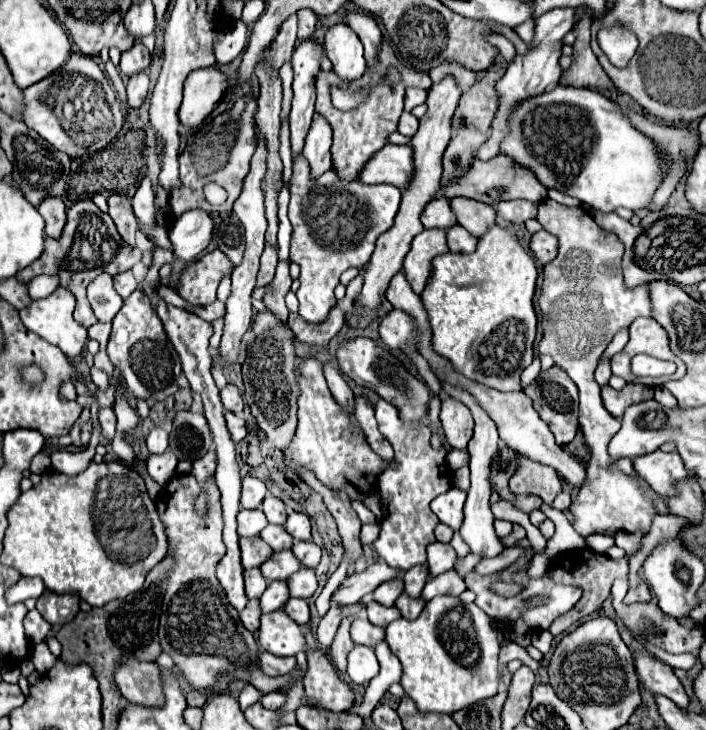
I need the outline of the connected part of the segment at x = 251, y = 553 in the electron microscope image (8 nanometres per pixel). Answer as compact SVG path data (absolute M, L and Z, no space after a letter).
M259 536L257 538L241 538L241 564L245 570L259 568L271 554L271 546L267 546Z

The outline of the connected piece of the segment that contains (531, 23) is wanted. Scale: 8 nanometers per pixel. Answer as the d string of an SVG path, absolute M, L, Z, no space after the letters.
M533 18L513 28L513 31L526 43L530 43L534 36L535 20Z

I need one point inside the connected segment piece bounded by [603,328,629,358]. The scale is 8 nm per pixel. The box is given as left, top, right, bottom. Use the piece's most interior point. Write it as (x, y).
(620, 340)

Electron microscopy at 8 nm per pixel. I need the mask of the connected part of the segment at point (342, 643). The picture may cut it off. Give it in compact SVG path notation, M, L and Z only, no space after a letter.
M347 616L341 620L339 624L339 630L337 630L337 636L329 648L329 656L333 660L333 664L337 666L337 670L345 676L345 668L347 668L347 654L353 650L353 640L349 636L349 626L353 622L353 616Z

